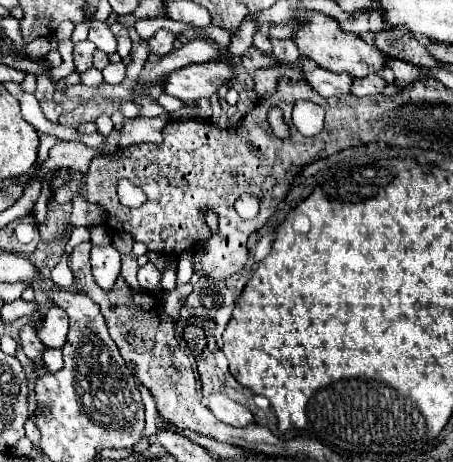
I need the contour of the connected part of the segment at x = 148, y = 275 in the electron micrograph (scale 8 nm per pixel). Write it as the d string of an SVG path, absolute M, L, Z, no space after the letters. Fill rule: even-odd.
M147 263L143 267L139 267L139 285L147 291L157 291L159 289L159 281L161 281L161 273L157 271L157 267L153 263Z

